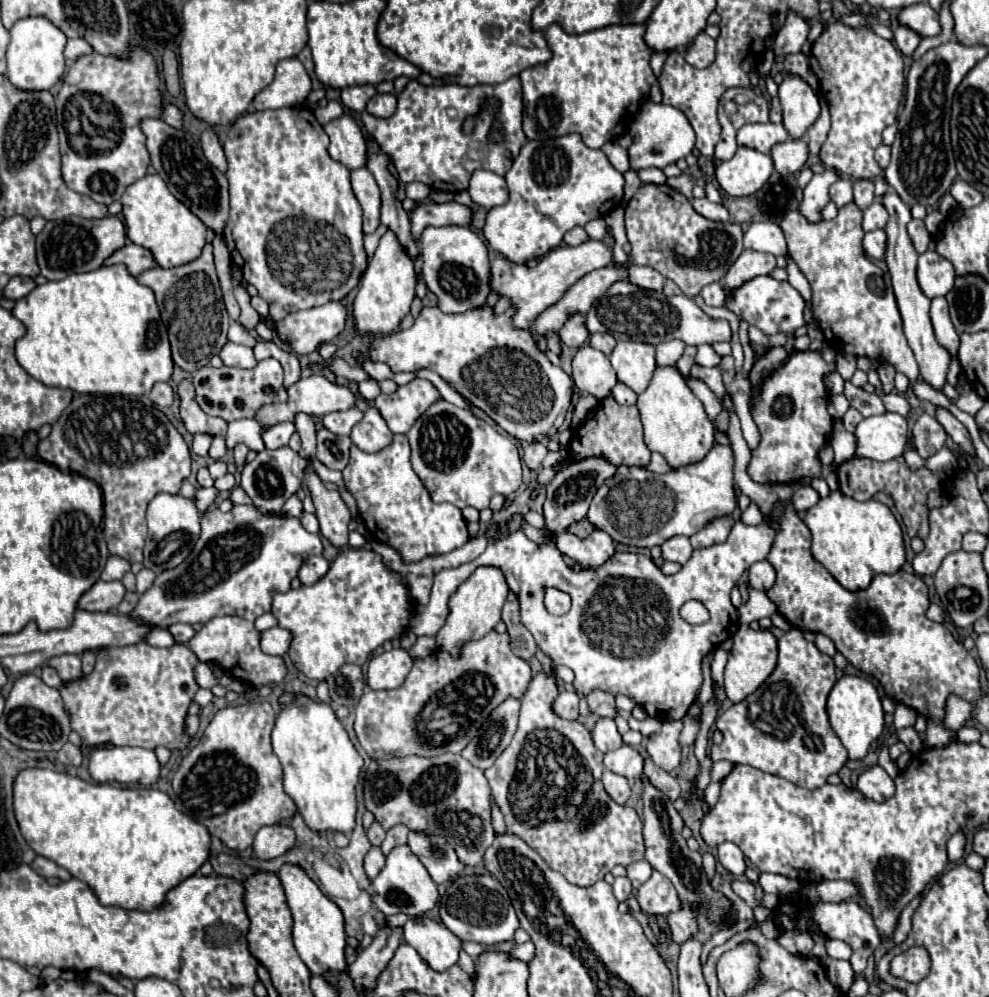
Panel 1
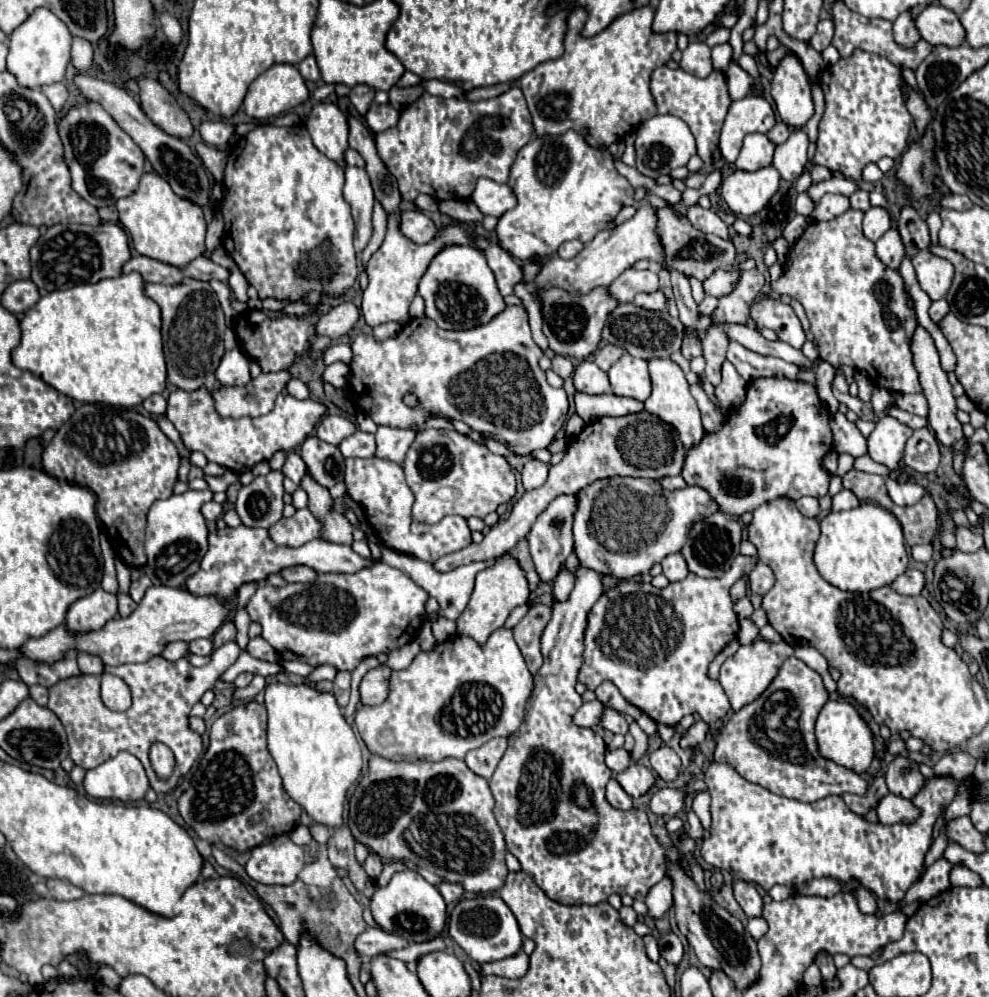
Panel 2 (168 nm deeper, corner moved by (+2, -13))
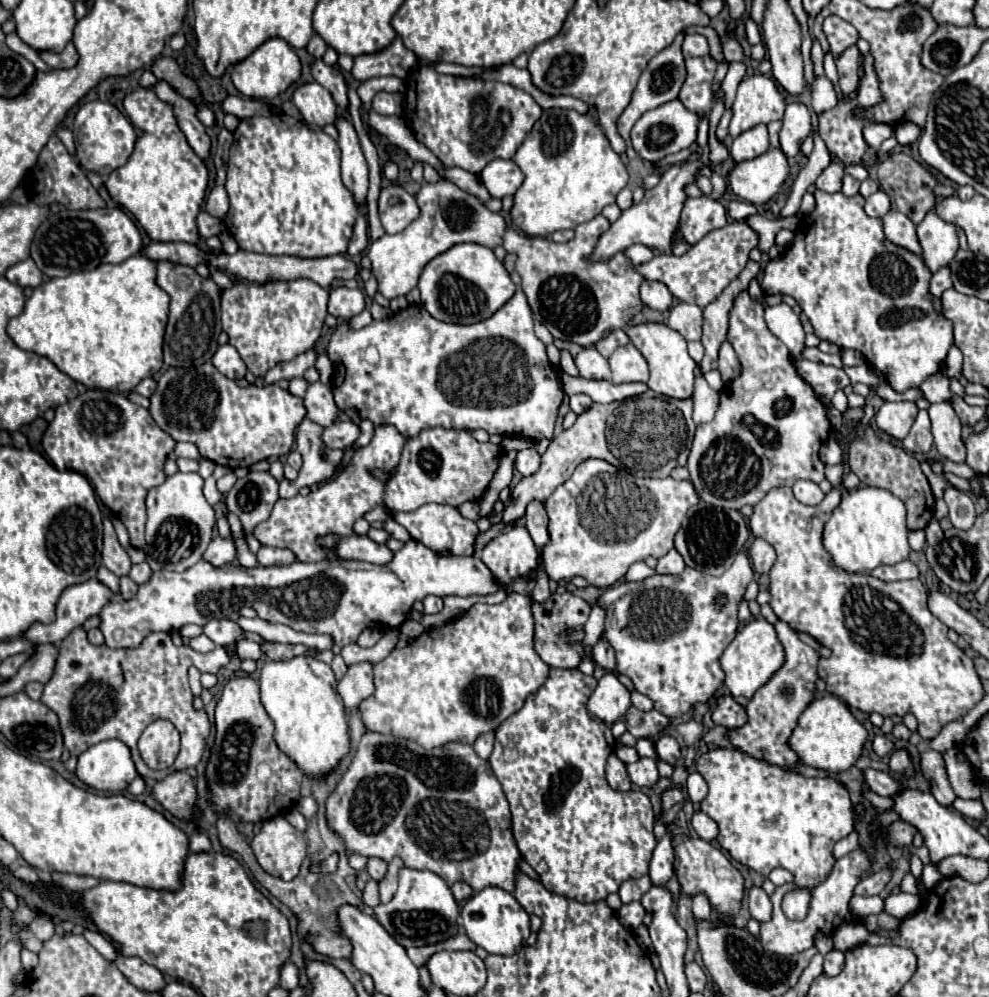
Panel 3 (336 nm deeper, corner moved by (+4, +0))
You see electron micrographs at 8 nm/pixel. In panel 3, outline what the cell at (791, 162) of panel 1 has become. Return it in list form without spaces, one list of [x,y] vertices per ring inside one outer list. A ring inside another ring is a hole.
[[[790,102],[784,112],[784,126],[780,132],[780,148],[782,152],[792,158],[800,152],[802,140],[810,134],[812,116],[810,110],[802,102]]]

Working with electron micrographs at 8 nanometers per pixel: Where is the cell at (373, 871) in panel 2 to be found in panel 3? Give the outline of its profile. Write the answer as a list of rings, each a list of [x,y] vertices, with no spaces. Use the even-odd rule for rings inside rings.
[[[370,858],[370,860],[368,860],[368,874],[370,874],[370,878],[374,878],[376,882],[380,882],[380,880],[384,878],[386,870],[388,870],[388,864],[382,862],[380,858]]]

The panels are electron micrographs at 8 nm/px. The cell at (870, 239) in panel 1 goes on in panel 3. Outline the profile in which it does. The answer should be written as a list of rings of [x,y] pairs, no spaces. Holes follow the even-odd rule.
[[[890,210],[882,220],[884,220],[884,234],[890,242],[922,256],[922,248],[920,248],[918,236],[916,236],[916,226],[906,214],[902,214],[898,210]]]

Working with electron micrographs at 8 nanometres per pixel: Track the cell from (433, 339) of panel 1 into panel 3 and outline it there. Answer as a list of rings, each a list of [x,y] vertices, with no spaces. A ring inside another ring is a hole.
[[[520,288],[516,290],[516,294],[492,318],[482,320],[482,322],[476,322],[476,324],[470,324],[470,326],[440,322],[440,320],[432,318],[430,314],[426,314],[424,306],[420,306],[420,304],[410,304],[406,310],[390,316],[388,320],[382,320],[382,322],[374,320],[374,322],[370,322],[368,326],[364,326],[360,330],[352,330],[350,328],[350,322],[344,320],[332,332],[330,342],[328,342],[328,348],[326,348],[326,354],[332,360],[332,364],[336,366],[336,374],[334,374],[334,380],[332,380],[332,394],[334,394],[334,400],[336,400],[336,406],[340,408],[340,412],[344,412],[348,408],[354,408],[354,410],[360,412],[362,418],[370,420],[374,426],[380,426],[380,424],[394,426],[404,438],[416,438],[426,428],[442,426],[442,428],[454,428],[454,430],[466,430],[466,432],[472,432],[472,430],[482,428],[488,434],[524,436],[524,438],[528,438],[532,442],[538,442],[542,438],[552,438],[552,434],[554,434],[554,422],[556,422],[556,416],[558,416],[558,408],[560,408],[562,398],[564,398],[562,386],[558,382],[558,374],[552,368],[552,364],[548,362],[546,346],[534,334],[532,310],[530,310],[530,306],[526,302],[526,296],[522,294]]]

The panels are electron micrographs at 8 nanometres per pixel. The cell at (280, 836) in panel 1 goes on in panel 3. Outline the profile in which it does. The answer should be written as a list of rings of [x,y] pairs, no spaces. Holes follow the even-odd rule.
[[[282,816],[262,822],[260,834],[252,840],[252,850],[258,864],[282,880],[292,880],[308,854],[304,834]]]

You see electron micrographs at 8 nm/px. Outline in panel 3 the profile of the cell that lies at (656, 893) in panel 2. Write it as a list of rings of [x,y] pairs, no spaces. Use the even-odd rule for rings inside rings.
[[[674,822],[667,824],[667,833],[656,844],[650,866],[648,866],[648,874],[652,878],[652,884],[664,886],[670,876],[674,874],[674,850],[672,850],[671,831],[675,828]]]

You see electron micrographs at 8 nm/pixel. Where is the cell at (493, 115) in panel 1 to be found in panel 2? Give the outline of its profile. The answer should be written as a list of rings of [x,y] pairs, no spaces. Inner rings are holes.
[[[510,87],[506,93],[486,101],[464,101],[464,99],[440,99],[424,93],[418,103],[412,103],[400,113],[398,125],[376,133],[376,149],[388,171],[398,179],[400,195],[406,201],[414,201],[418,193],[426,193],[436,201],[446,199],[468,199],[474,191],[478,177],[488,177],[498,183],[508,181],[510,167],[516,153],[530,141],[532,121],[520,87]]]

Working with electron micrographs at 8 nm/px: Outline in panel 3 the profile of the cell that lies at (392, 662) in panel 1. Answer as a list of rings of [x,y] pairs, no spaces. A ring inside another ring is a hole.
[[[362,662],[348,666],[348,672],[342,680],[338,680],[338,694],[344,700],[344,708],[354,710],[360,706],[362,700],[374,694],[374,682],[372,682],[372,664]]]

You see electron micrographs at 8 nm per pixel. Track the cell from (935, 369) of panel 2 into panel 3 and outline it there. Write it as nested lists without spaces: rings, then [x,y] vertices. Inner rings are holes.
[[[950,402],[932,404],[928,408],[930,420],[932,420],[932,434],[934,434],[934,446],[940,456],[964,464],[966,460],[966,446],[962,440],[962,424],[952,408]]]

